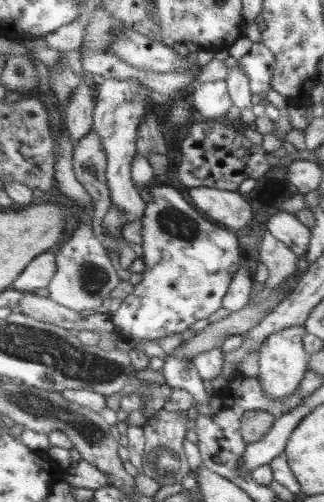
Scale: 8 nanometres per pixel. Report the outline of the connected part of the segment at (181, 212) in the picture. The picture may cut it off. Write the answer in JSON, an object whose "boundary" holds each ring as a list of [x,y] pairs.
{"boundary":[[[152,184],[148,187],[152,200],[146,204],[141,218],[143,224],[142,247],[146,270],[134,291],[124,298],[118,310],[108,315],[115,327],[118,340],[140,338],[156,340],[173,333],[182,333],[198,320],[206,320],[222,308],[222,299],[228,293],[232,278],[240,268],[243,254],[238,238],[231,230],[218,227],[204,219],[177,189],[168,185]]]}

